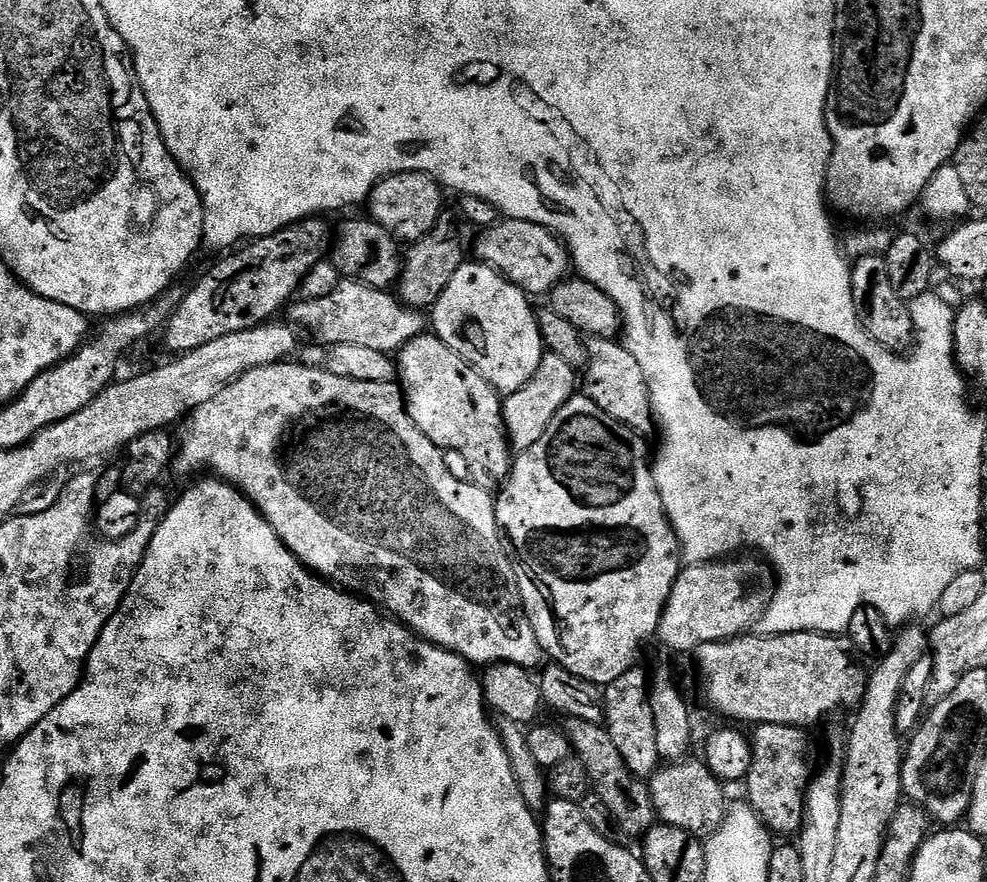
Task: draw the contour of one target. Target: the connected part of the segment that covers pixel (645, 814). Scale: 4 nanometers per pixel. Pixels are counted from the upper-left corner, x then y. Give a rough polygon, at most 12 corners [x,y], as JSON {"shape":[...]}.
{"shape":[[604,724],[562,727],[625,837],[658,822],[647,783]]}

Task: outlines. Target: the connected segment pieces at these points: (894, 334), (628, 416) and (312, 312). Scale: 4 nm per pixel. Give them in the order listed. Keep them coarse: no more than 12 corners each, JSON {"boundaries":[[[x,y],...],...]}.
{"boundaries":[[[885,257],[850,271],[854,310],[866,334],[907,353],[912,310],[893,289]],[[591,337],[582,392],[639,436],[654,432],[646,374],[619,339]],[[341,279],[287,319],[321,344],[389,354],[426,332],[391,291]]]}

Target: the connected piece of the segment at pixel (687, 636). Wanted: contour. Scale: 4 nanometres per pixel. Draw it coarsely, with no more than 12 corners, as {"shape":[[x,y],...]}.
{"shape":[[756,554],[681,567],[658,640],[743,636],[778,576]]}

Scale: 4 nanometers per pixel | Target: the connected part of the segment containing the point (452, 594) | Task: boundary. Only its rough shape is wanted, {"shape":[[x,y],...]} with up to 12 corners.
{"shape":[[299,362],[187,417],[317,576],[473,666],[540,643],[493,493],[399,383]]}

